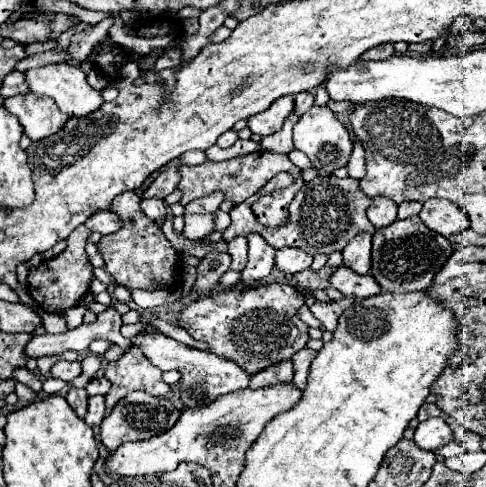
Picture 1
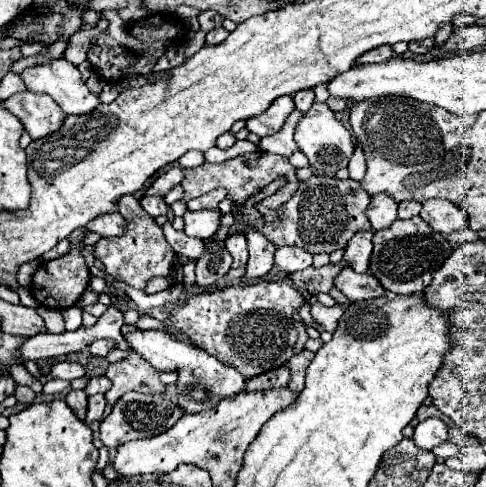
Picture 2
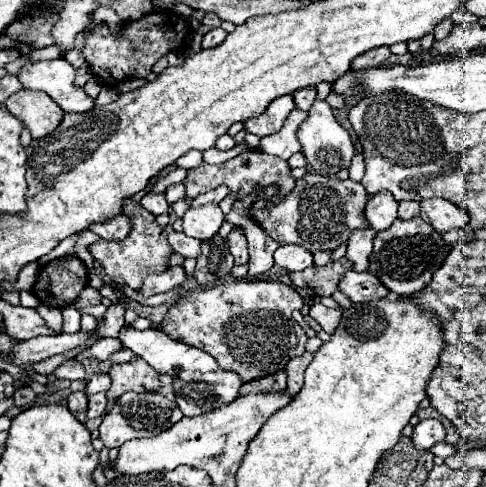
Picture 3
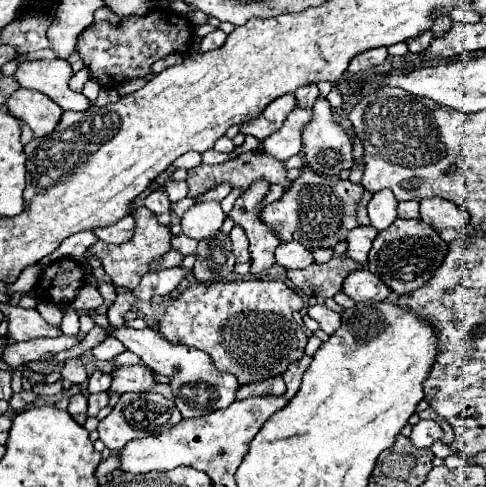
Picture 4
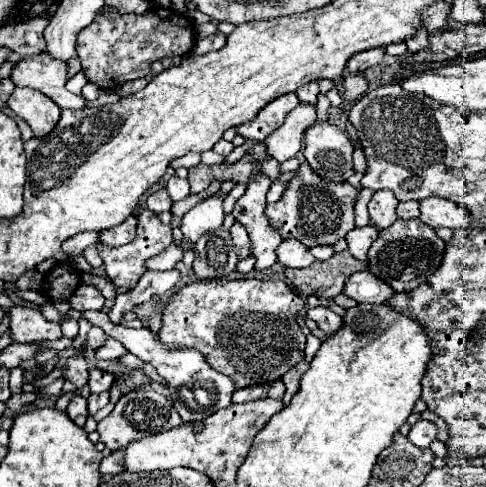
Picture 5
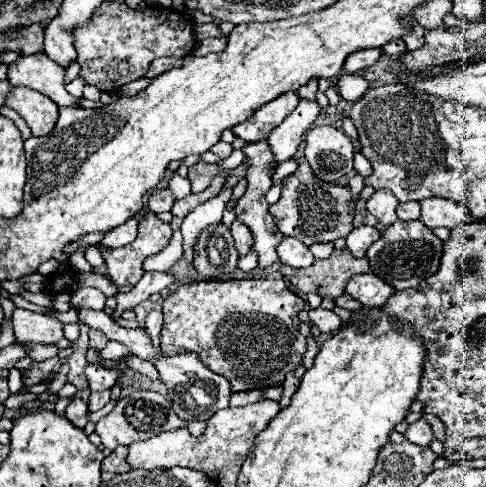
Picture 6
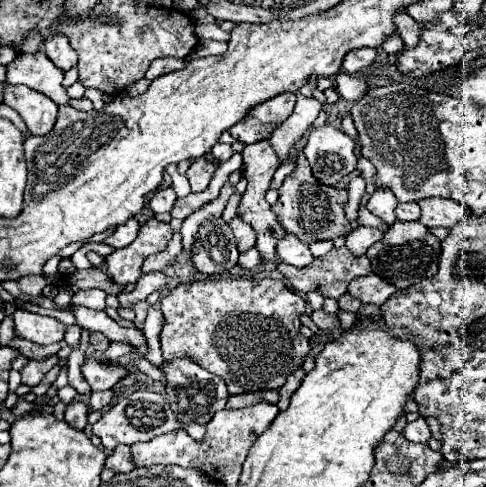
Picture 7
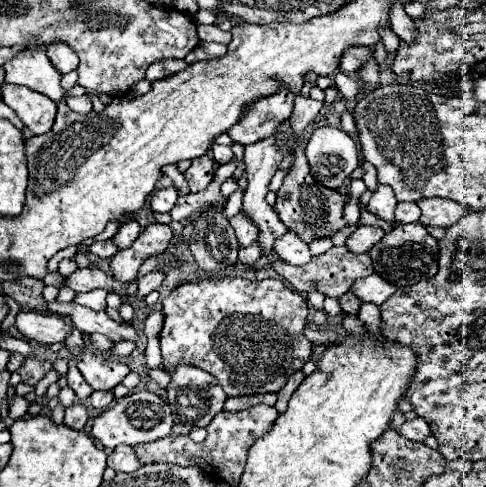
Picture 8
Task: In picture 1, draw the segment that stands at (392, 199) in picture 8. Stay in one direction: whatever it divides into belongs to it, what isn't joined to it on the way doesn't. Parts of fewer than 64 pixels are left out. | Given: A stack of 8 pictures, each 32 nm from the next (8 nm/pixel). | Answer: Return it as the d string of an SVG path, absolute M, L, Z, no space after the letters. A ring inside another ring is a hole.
M378 196L376 200L372 200L372 206L366 210L366 214L368 214L368 220L372 222L372 226L378 230L396 220L396 210L398 210L398 206L390 198Z

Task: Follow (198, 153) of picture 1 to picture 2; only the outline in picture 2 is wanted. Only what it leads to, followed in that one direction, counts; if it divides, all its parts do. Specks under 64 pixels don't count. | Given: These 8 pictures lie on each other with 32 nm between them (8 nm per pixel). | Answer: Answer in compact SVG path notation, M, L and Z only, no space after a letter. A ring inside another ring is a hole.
M190 150L180 157L180 166L182 168L194 168L205 162L204 154L198 150Z

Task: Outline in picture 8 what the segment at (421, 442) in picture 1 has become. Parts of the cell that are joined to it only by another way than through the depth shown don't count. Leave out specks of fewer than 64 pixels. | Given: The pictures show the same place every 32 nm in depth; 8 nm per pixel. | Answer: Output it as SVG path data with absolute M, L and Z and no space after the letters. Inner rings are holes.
M416 418L412 422L404 422L404 426L398 432L408 440L418 440L418 442L424 442L430 436L428 424L424 420L420 420L420 418Z

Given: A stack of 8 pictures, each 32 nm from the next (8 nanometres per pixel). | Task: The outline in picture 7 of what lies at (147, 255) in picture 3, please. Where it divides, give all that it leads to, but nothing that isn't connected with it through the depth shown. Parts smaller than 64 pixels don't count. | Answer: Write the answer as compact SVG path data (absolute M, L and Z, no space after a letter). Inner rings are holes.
M156 218L146 220L140 226L138 238L130 246L118 248L104 258L108 264L108 276L120 286L136 284L142 276L142 262L150 254L162 252L170 238L172 238L170 224L158 222Z

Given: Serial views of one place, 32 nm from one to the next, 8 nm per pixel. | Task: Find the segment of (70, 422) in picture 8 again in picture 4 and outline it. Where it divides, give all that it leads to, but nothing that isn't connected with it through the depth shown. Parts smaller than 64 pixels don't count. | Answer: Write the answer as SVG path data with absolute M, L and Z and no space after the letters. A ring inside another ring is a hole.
M80 392L80 394L74 394L70 398L70 404L68 404L68 412L72 414L72 418L78 422L78 424L84 424L86 422L86 396Z

